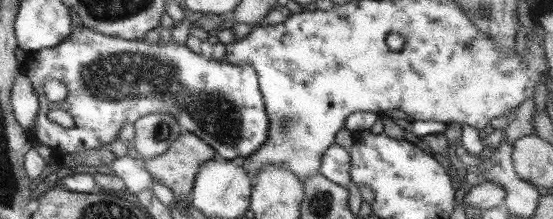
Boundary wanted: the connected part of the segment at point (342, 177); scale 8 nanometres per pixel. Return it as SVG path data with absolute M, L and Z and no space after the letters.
M330 145L330 148L324 153L320 174L329 181L348 188L352 180L351 160L350 154L342 146Z

